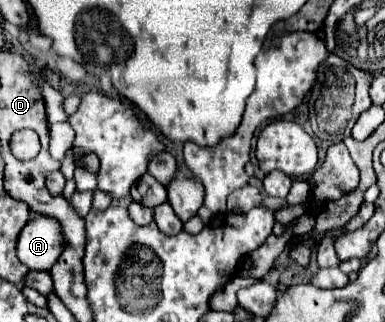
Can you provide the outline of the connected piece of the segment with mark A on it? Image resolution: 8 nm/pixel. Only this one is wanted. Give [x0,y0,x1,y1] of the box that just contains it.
[16,217,62,271]

